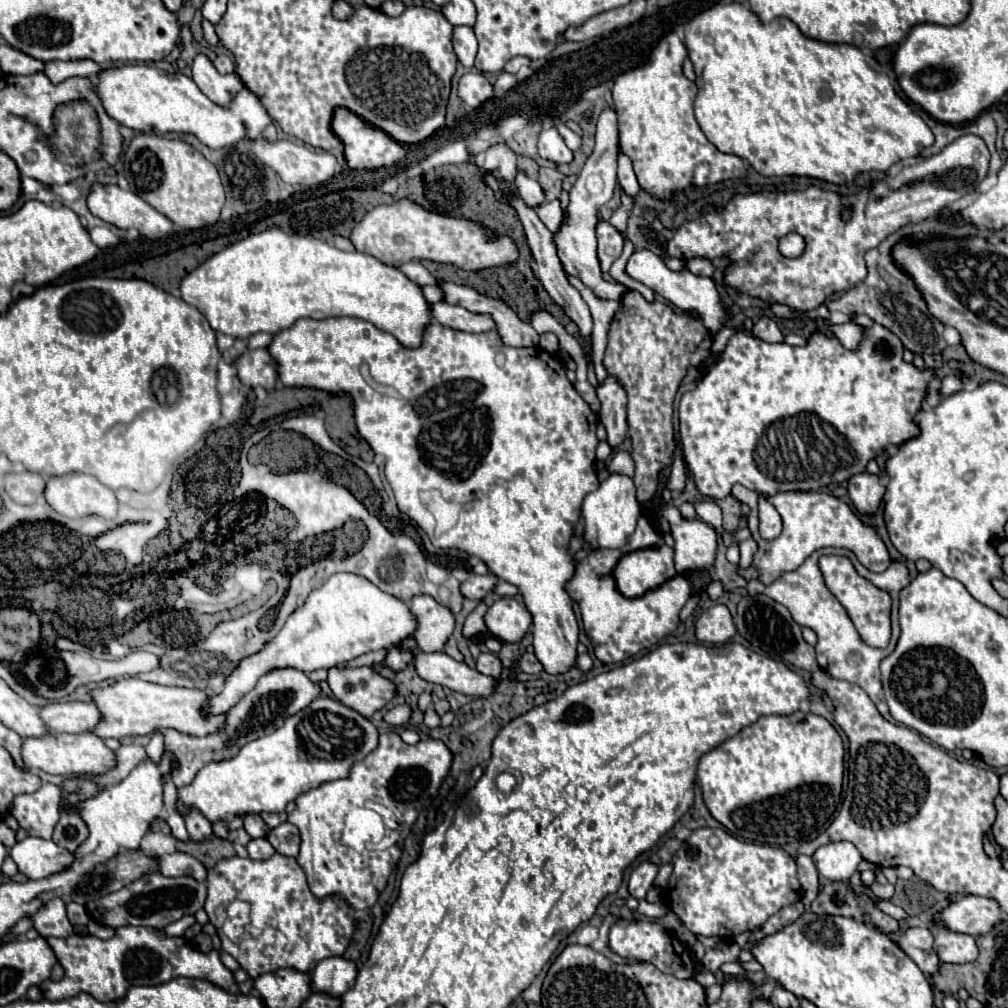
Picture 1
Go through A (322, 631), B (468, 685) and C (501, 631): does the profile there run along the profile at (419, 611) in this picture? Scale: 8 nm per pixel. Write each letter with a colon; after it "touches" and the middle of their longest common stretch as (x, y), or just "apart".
A: touches (414, 616)
B: touches (429, 651)
C: apart

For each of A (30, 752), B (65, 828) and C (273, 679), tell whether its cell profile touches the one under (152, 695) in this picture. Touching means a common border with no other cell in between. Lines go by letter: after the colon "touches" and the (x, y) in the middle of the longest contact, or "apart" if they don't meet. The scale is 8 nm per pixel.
A: touches (98, 736)
B: apart
C: touches (196, 735)

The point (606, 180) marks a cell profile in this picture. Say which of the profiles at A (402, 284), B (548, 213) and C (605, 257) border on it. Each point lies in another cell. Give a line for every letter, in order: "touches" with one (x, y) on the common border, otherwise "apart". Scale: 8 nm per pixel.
A: apart
B: touches (561, 225)
C: touches (597, 249)

